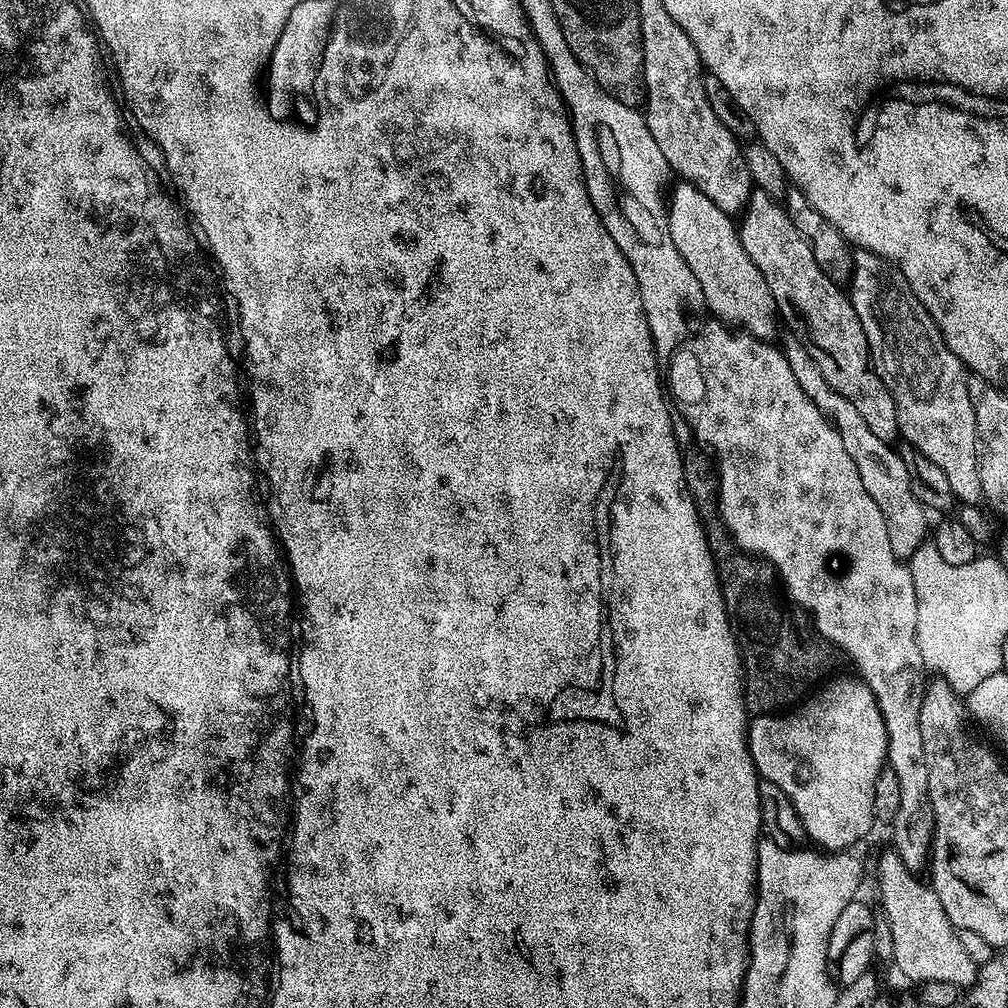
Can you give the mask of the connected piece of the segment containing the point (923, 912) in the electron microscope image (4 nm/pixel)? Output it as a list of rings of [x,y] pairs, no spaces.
[[[895,850],[884,852],[876,864],[876,880],[880,883],[880,904],[888,919],[888,932],[892,935],[892,956],[900,972],[915,982],[950,982],[961,990],[976,983],[978,965],[962,947],[960,932],[946,918],[938,894],[931,883],[919,880],[917,873],[908,868]]]

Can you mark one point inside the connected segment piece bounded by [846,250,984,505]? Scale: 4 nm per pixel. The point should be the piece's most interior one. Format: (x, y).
(928, 382)

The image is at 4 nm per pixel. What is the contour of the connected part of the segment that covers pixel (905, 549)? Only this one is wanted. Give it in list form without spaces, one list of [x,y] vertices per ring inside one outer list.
[[[788,334],[782,343],[782,351],[790,370],[794,373],[794,379],[798,386],[802,386],[802,394],[806,394],[818,406],[818,410],[838,430],[842,438],[842,446],[846,446],[846,454],[850,454],[854,466],[858,466],[858,478],[862,478],[862,486],[866,486],[866,494],[874,498],[878,510],[882,510],[882,518],[886,518],[886,534],[890,534],[890,546],[894,554],[901,558],[910,558],[914,550],[922,543],[930,532],[929,513],[924,505],[914,498],[914,490],[910,490],[910,474],[905,457],[899,456],[892,449],[893,445],[887,440],[877,438],[866,426],[866,421],[858,415],[858,410],[842,394],[835,392],[822,378],[822,370],[810,358],[806,346],[796,339],[795,335]]]

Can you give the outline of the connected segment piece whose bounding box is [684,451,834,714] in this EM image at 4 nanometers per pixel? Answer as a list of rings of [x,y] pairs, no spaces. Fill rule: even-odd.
[[[703,451],[700,452],[685,459],[684,481],[696,504],[696,513],[704,521],[708,549],[715,554],[718,565],[720,593],[728,611],[728,622],[736,635],[736,645],[740,648],[740,663],[744,670],[744,706],[752,714],[776,714],[791,698],[792,688],[802,687],[804,680],[829,675],[827,672],[832,668],[834,648],[812,627],[807,612],[797,610],[783,595],[776,596],[778,580],[773,569],[734,547],[732,537],[717,519],[718,477],[713,461]]]

